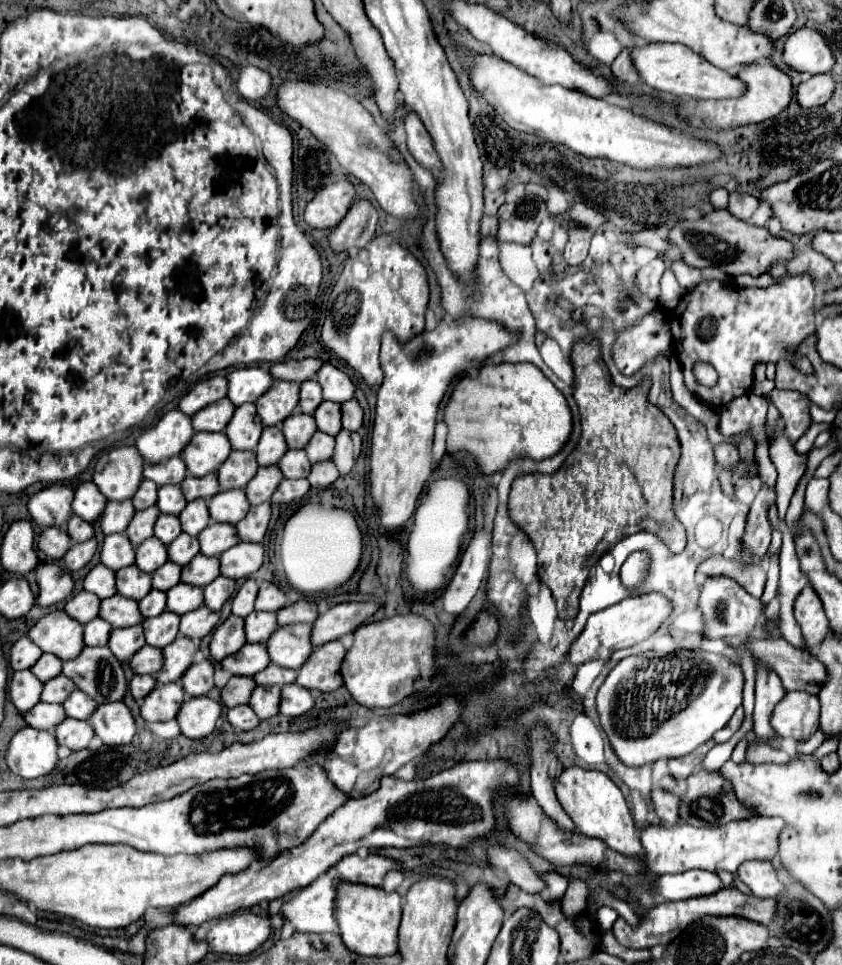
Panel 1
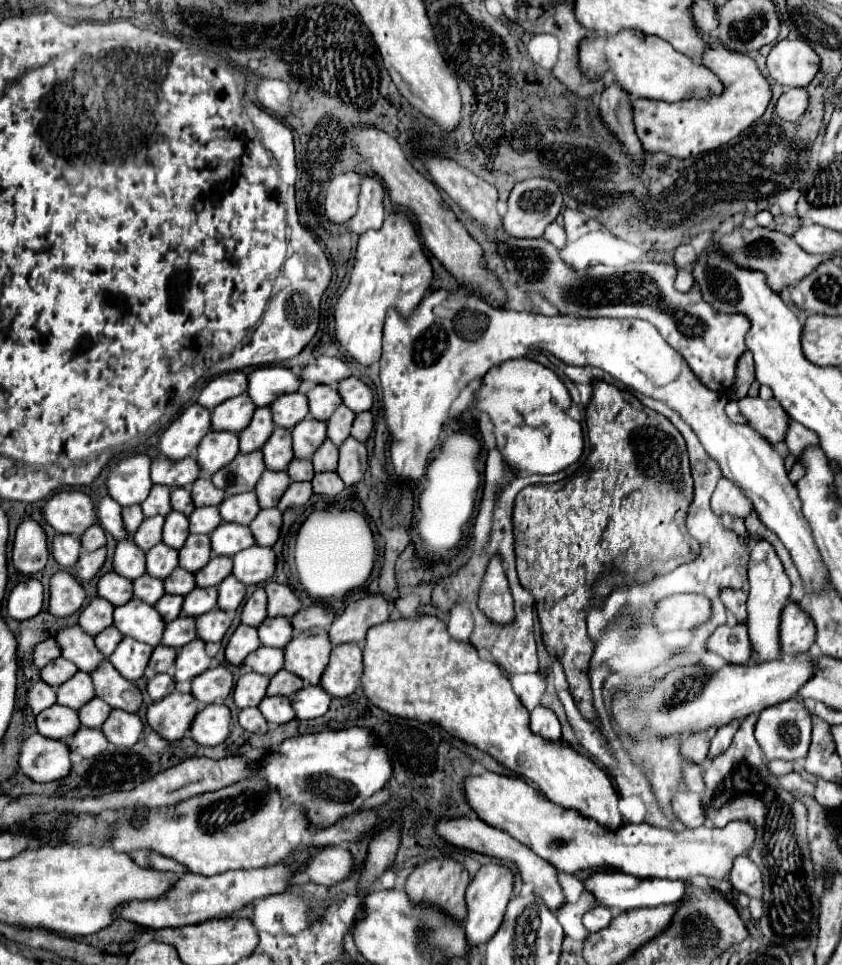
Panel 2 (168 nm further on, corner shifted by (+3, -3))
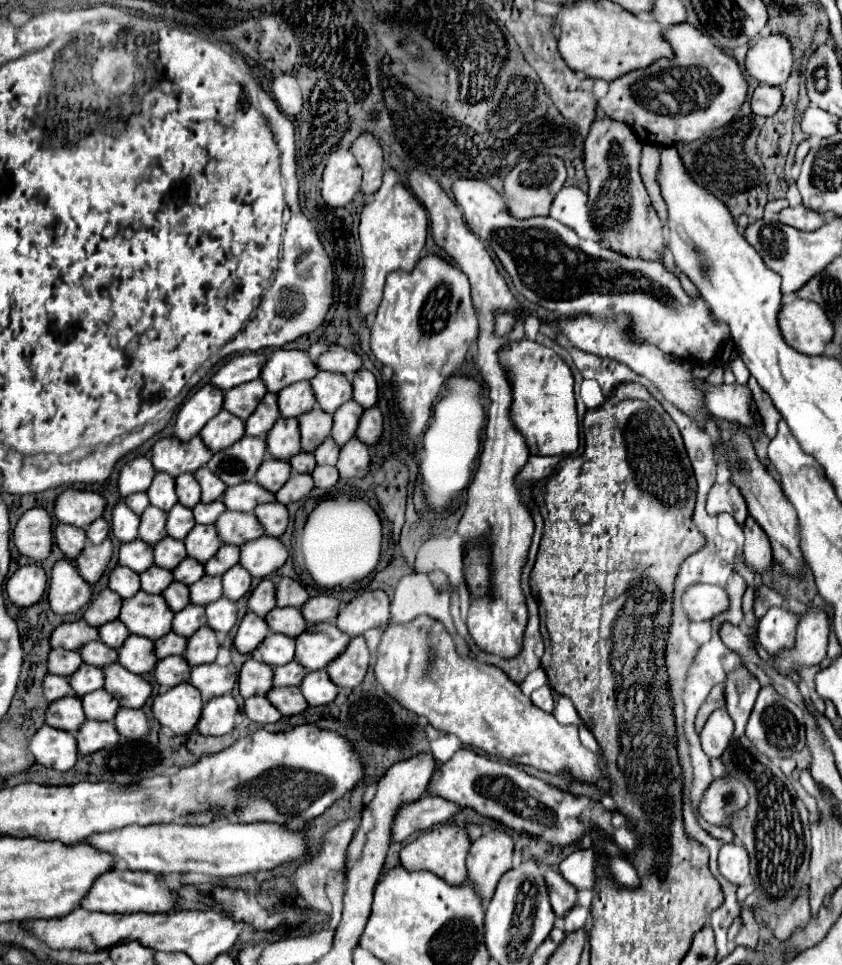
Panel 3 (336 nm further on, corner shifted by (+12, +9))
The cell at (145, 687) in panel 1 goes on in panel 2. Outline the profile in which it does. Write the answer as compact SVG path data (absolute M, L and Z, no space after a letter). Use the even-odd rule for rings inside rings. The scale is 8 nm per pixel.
M157 674L153 680L149 680L147 684L147 694L153 700L163 700L165 696L169 696L169 692L175 690L175 680L171 674Z

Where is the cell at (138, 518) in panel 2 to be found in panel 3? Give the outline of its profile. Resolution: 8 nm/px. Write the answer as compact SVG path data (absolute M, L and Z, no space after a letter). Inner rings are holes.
M132 494L132 496L126 496L124 502L126 502L126 506L128 506L134 514L140 516L140 514L144 512L144 508L148 506L148 496L144 496L144 494Z

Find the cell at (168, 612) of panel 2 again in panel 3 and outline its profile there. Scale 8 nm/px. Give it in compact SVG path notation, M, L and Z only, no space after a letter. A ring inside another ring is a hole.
M172 582L164 592L162 592L164 600L168 602L172 612L178 612L180 608L184 608L184 604L188 604L188 586L180 584L180 582Z

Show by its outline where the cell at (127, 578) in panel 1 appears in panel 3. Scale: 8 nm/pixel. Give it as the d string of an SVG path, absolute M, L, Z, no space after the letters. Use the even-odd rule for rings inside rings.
M150 566L146 572L140 574L140 588L148 594L162 594L162 590L172 582L172 572Z

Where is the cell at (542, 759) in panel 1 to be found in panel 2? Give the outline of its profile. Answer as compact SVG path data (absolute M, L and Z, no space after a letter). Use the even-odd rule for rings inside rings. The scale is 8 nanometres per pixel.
M537 706L531 712L531 730L541 734L543 738L549 738L549 740L561 738L561 724L559 724L555 712L551 712L545 706Z

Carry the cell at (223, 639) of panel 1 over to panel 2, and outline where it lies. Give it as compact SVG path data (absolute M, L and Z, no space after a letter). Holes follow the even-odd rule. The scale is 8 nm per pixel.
M239 624L225 646L225 658L229 664L241 666L241 660L245 660L245 656L249 656L249 652L255 652L259 646L261 642L257 640L257 628Z

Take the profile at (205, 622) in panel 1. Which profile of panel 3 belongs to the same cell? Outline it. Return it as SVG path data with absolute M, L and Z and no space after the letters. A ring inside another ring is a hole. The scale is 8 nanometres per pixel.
M224 596L216 602L206 604L204 610L206 610L206 624L219 637L227 635L230 628L236 624L236 604L232 600L226 600Z

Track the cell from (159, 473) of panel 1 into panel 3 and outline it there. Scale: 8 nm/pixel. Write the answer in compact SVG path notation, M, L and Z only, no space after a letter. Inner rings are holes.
M198 436L188 442L178 442L176 438L160 438L152 446L152 466L156 472L166 472L172 478L184 472L196 472L210 460L212 452L202 444Z

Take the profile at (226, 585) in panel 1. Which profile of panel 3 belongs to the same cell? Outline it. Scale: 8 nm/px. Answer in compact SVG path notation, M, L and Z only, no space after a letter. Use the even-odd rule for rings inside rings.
M232 566L228 572L222 574L222 594L228 600L236 602L238 598L242 598L248 592L250 582L252 582L252 576L244 568Z

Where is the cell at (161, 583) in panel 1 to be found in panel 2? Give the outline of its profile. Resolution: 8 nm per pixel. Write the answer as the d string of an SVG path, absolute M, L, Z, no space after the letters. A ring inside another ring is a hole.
M177 568L167 580L165 580L165 592L167 594L181 594L187 596L195 588L195 574L187 572L183 568Z

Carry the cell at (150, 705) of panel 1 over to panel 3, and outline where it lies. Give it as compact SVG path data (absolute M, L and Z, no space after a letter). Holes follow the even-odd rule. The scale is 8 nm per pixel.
M182 682L168 692L154 696L152 714L174 734L188 734L200 718L202 704L200 692L190 682Z

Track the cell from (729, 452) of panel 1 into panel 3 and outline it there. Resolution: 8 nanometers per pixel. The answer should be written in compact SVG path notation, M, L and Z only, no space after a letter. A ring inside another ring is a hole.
M716 482L708 492L706 510L708 510L708 514L728 512L736 518L738 524L744 524L744 520L748 516L746 500L734 482L724 482L724 484Z

